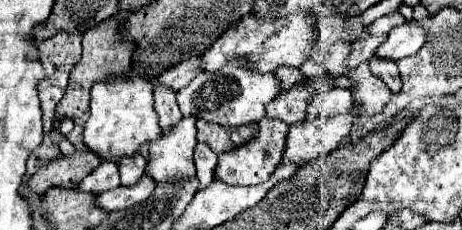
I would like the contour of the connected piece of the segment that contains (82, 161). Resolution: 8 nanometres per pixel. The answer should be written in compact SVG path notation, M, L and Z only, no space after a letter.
M82 148L80 152L74 152L70 158L56 158L42 166L36 174L30 176L28 188L36 194L44 194L48 188L78 188L78 184L98 166L98 158L94 154L86 154Z

